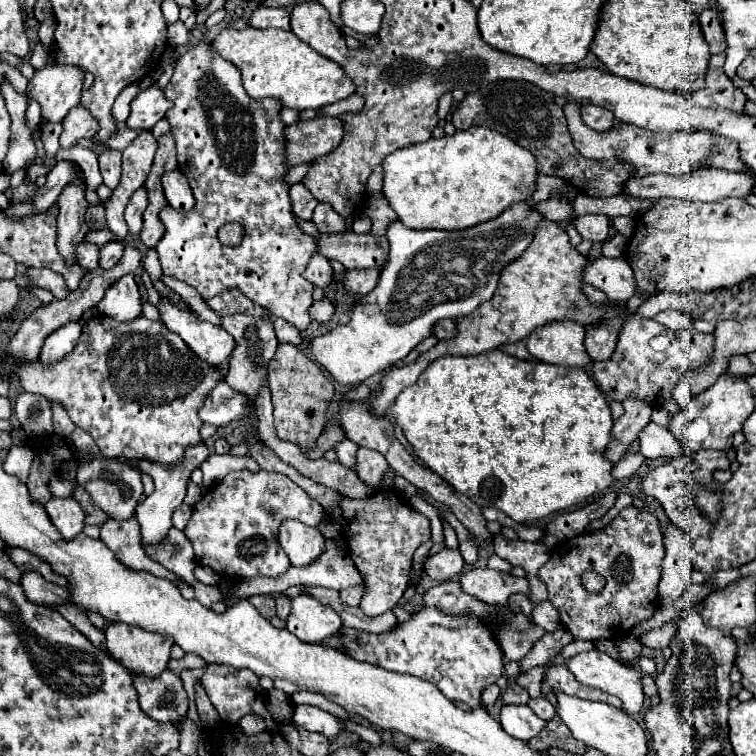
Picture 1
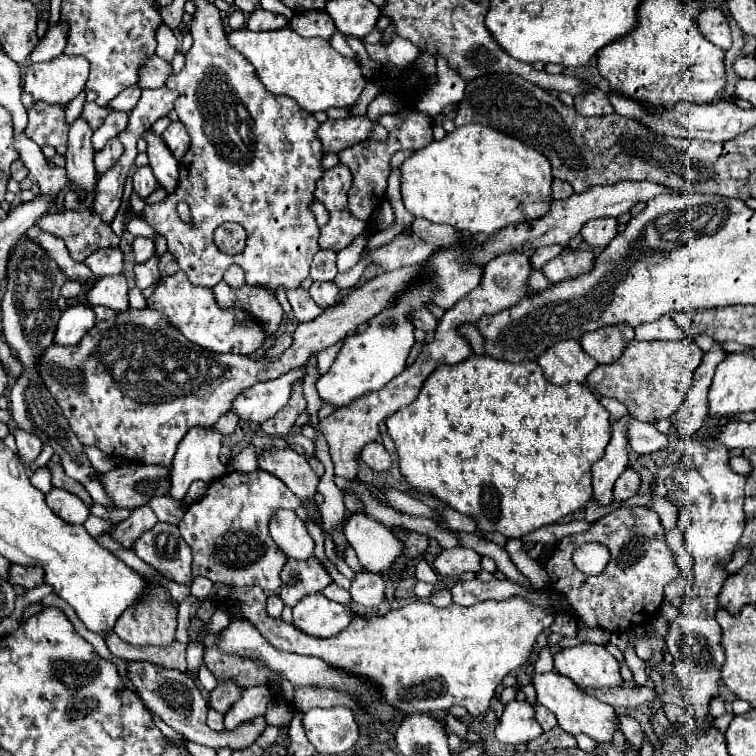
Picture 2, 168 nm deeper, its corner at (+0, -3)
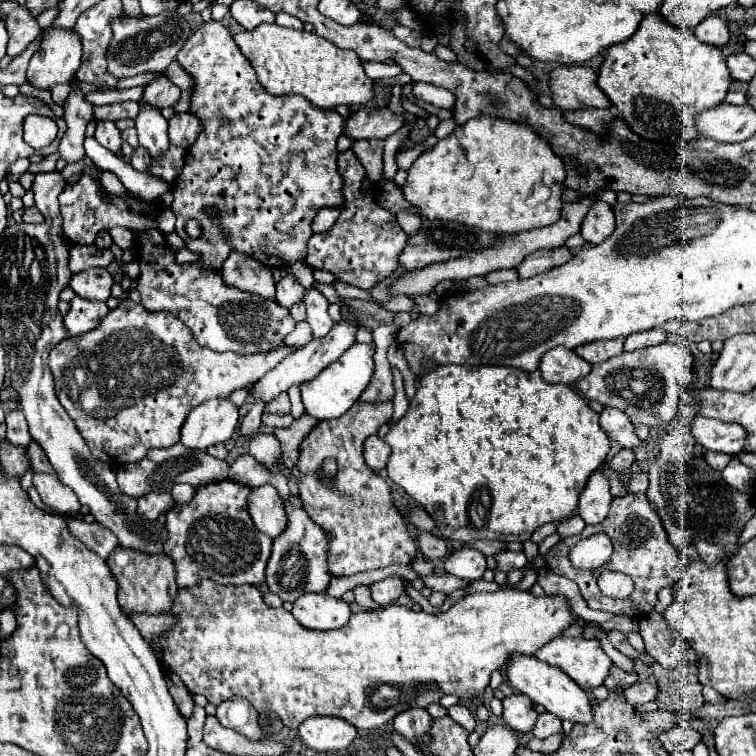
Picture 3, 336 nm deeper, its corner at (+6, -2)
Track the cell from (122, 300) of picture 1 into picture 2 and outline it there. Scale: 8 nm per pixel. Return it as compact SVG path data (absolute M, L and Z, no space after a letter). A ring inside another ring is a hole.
M122 274L118 276L104 276L94 282L88 292L88 302L92 306L112 308L116 312L128 310L128 282Z

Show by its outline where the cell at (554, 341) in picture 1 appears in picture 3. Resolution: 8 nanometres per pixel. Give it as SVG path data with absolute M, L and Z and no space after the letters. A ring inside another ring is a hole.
M554 347L544 353L540 361L542 379L548 383L574 385L578 379L584 379L590 373L592 365L580 359L572 349Z

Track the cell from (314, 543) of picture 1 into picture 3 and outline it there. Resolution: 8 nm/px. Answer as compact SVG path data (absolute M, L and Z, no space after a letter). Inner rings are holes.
M272 485L252 489L252 495L248 495L248 513L254 525L270 539L276 539L286 529L284 505Z

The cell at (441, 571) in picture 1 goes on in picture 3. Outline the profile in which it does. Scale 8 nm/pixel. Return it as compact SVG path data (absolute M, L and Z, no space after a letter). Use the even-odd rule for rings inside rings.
M462 547L446 559L444 569L450 575L460 577L464 581L476 581L476 579L482 579L486 571L486 557L478 549Z

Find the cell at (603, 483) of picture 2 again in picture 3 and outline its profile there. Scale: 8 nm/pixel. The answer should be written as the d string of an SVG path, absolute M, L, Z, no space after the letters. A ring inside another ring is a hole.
M598 469L596 473L592 473L592 477L588 479L582 495L580 495L580 503L578 503L578 515L584 519L586 525L596 525L602 523L608 515L610 509L610 483L608 479L602 475L602 471Z

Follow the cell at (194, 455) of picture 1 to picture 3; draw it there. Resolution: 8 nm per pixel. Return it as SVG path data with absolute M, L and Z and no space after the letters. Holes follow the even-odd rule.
M208 399L194 407L182 427L182 443L206 451L210 445L228 441L238 423L238 407L230 399Z

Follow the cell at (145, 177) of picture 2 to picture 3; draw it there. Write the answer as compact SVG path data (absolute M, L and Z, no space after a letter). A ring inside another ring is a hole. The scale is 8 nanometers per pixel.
M138 145L138 147L134 149L134 153L132 153L130 165L132 165L134 169L138 169L138 171L146 171L148 165L150 165L150 161L152 161L152 157L148 155L148 151L144 151L144 147Z

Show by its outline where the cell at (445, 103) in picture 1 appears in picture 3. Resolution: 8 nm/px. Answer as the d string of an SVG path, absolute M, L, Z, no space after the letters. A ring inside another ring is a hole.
M372 61L372 63L364 63L364 71L366 71L366 75L372 77L372 79L396 77L396 75L402 73L402 69L400 69L398 65L394 65L394 63L388 65L388 63L376 63L376 61Z

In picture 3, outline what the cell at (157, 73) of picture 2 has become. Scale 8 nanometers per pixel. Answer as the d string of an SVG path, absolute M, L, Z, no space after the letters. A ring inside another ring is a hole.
M164 11L154 17L142 15L142 19L132 19L128 15L112 19L112 33L112 43L108 45L108 73L116 75L116 79L124 79L150 71L164 73L176 59L176 53L186 43L192 29L178 11Z

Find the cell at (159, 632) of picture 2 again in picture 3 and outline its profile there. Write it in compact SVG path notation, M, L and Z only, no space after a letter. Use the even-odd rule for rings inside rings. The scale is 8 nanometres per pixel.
M118 545L114 553L108 555L106 563L118 583L118 603L126 615L128 613L160 615L172 607L172 601L178 593L178 585L174 563L166 553L144 555L142 551L128 551Z

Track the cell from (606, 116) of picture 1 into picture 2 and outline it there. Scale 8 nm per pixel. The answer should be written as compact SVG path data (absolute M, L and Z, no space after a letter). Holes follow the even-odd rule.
M602 90L590 92L586 96L576 96L576 110L582 116L606 116L606 114L614 112L608 102L606 92L602 92Z

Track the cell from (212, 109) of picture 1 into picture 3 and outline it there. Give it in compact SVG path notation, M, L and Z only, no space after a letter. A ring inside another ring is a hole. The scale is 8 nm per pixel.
M218 21L202 23L190 35L178 53L178 63L196 81L190 111L200 117L204 129L200 131L196 143L188 149L186 165L172 187L172 209L178 217L176 233L186 241L190 251L202 255L202 267L222 269L230 251L250 255L266 267L286 267L290 261L304 259L306 243L312 237L310 225L318 209L344 207L344 183L336 167L336 141L344 131L346 117L334 109L320 111L300 95L276 97L266 93L256 79L256 71L234 43L230 29ZM206 207L218 207L220 219L214 221L206 217ZM188 219L196 219L200 223L202 235L198 239L186 233Z

